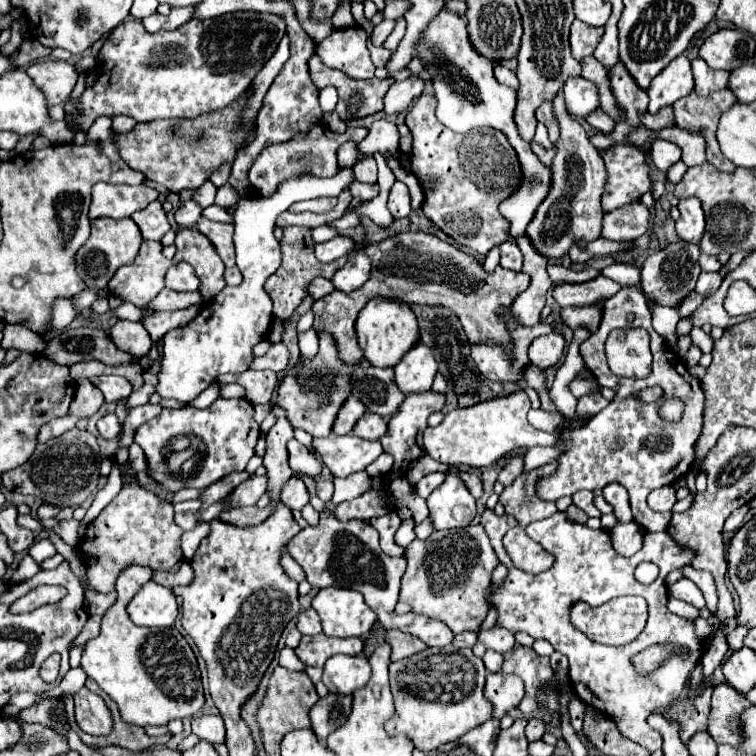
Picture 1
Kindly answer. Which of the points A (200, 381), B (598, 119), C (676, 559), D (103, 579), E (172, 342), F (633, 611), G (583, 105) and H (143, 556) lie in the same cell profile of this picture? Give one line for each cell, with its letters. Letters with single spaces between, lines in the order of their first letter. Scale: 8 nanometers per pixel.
A E
B
C
D H
F
G

